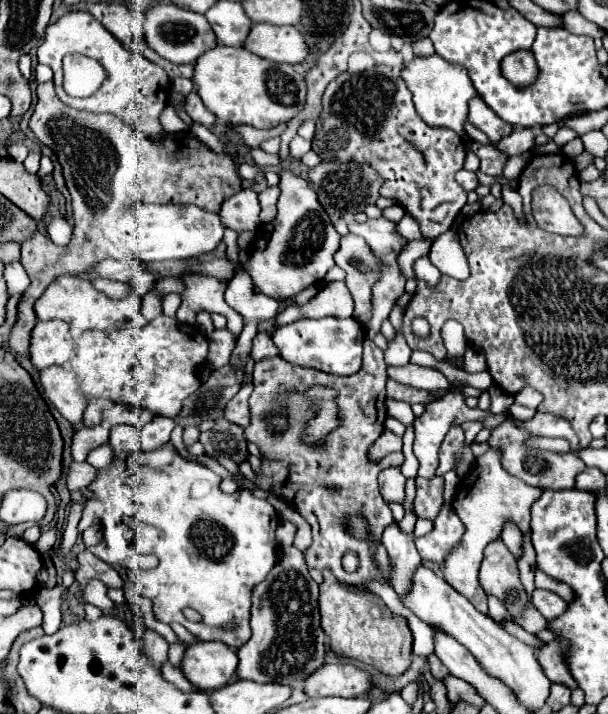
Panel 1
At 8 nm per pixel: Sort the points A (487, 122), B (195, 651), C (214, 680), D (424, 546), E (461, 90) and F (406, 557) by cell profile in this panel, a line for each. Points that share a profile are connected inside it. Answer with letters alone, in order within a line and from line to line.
A
B C
D
E
F

